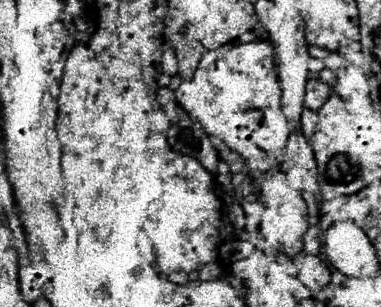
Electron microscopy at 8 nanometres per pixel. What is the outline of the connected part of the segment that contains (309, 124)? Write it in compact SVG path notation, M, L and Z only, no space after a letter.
M304 110L302 116L298 118L298 128L300 128L300 132L302 132L308 140L314 136L316 124L318 124L318 118L316 118L316 114L310 112L310 110Z

